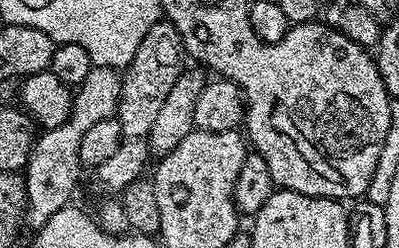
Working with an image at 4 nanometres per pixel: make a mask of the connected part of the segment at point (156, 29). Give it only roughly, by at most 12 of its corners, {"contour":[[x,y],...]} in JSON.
{"contour":[[168,20],[143,36],[115,115],[126,139],[148,139],[183,73]]}

